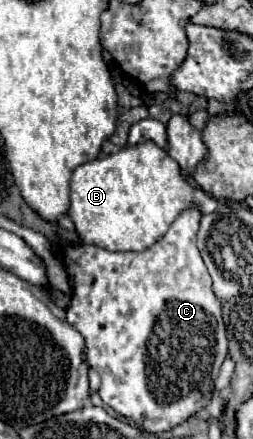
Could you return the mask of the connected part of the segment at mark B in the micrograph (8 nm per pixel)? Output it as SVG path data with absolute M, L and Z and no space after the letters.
M154 141L124 147L114 155L98 157L90 163L76 167L70 181L70 217L76 225L80 239L88 245L98 245L108 251L144 251L164 237L168 227L184 209L200 209L212 213L218 199L210 197L202 189L194 189L180 171L180 165L168 155L166 149L154 145Z

